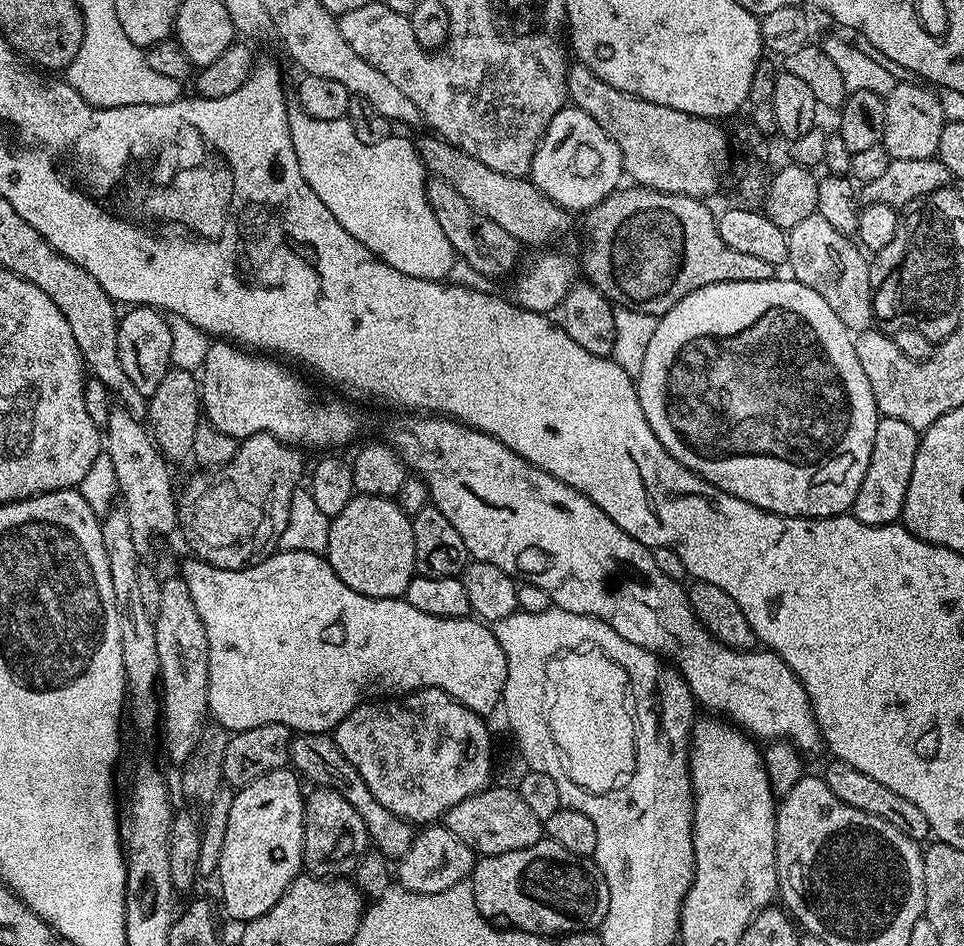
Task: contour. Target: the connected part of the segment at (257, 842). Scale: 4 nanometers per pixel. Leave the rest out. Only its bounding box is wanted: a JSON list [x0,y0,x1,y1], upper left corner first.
[218,768,305,922]

